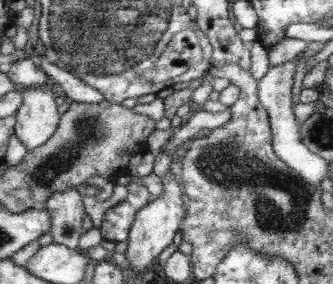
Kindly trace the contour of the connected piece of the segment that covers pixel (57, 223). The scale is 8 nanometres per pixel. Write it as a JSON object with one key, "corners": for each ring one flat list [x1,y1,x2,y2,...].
{"corners":[[75,188,54,193,46,201,46,207,53,214,53,227,49,233,54,243,80,250,78,241,84,234,82,219,86,215,80,192]]}

